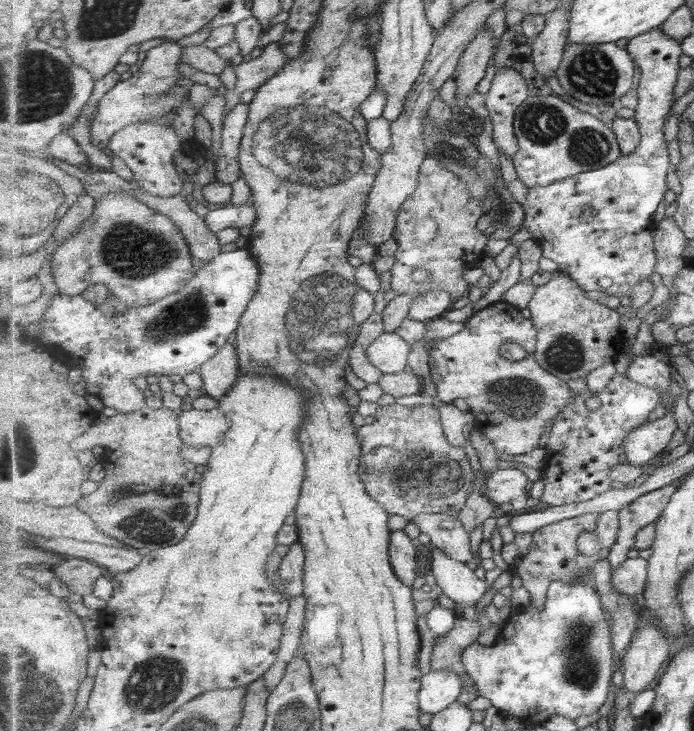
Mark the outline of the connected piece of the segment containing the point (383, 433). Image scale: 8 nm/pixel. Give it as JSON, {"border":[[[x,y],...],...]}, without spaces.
{"border":[[[394,403],[379,407],[374,417],[375,422],[360,423],[357,431],[362,445],[360,478],[368,493],[386,507],[390,515],[397,514],[408,521],[417,518],[417,514],[445,514],[445,510],[459,513],[469,498],[469,486],[474,486],[473,462],[469,462],[465,448],[453,447],[448,440],[436,405],[409,407]]]}

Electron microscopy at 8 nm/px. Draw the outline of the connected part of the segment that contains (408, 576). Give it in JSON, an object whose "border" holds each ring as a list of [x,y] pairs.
{"border":[[[404,529],[392,530],[390,561],[397,577],[407,586],[413,586],[417,578],[417,541],[411,540]]]}

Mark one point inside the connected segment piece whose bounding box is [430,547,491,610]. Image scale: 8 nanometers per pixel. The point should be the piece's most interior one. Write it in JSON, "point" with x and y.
{"point":[458,582]}

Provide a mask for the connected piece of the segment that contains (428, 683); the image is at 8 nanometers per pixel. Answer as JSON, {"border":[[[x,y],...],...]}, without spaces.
{"border":[[[447,669],[430,670],[422,678],[420,708],[431,715],[448,709],[459,700],[464,688],[463,675]]]}

